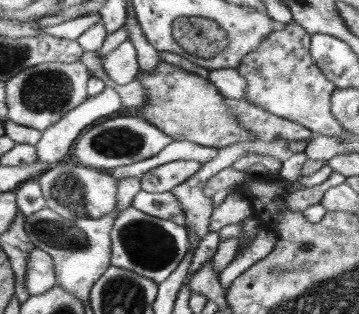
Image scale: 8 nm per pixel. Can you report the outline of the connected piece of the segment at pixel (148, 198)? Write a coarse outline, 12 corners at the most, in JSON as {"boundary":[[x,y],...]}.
{"boundary":[[142,189],[132,206],[143,213],[186,223],[179,200],[171,192]]}

